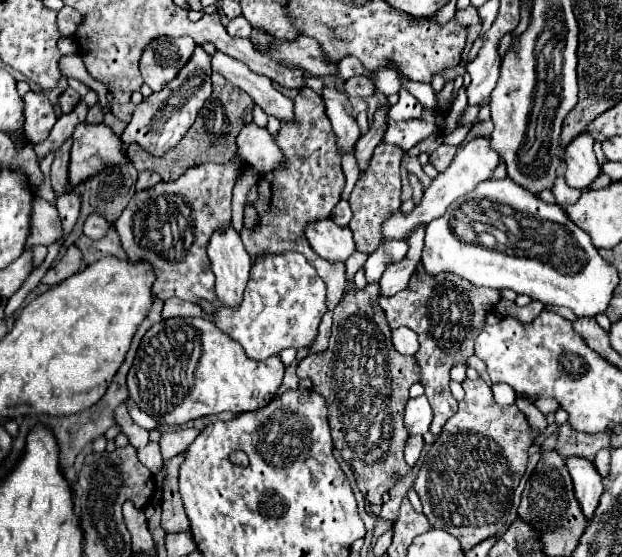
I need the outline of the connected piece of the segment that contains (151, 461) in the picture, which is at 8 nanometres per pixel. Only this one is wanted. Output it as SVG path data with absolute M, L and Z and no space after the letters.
M149 443L147 447L139 449L137 455L139 455L139 461L141 461L153 475L157 475L157 471L163 467L163 459L161 459L159 445L157 445L157 443Z

